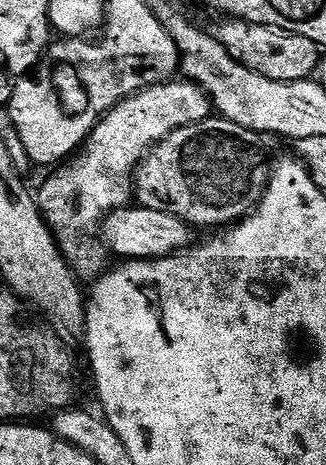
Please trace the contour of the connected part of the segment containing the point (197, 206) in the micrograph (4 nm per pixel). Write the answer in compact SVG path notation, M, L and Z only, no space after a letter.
M221 115L211 116L209 121L201 121L195 125L189 125L183 129L172 131L172 135L168 135L161 141L155 149L152 149L146 160L138 166L136 174L136 201L141 208L151 209L152 211L164 211L168 215L176 215L182 221L186 222L191 227L197 225L222 225L218 227L230 227L239 221L245 221L251 213L257 210L258 205L266 195L266 189L270 186L270 174L272 172L271 166L266 166L266 145L259 134L248 131L244 127L240 127L236 123L226 120Z

